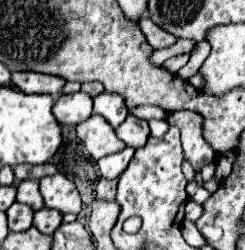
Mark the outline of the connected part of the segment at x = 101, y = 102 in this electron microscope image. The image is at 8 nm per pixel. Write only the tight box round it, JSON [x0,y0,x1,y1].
[94,93,128,129]

